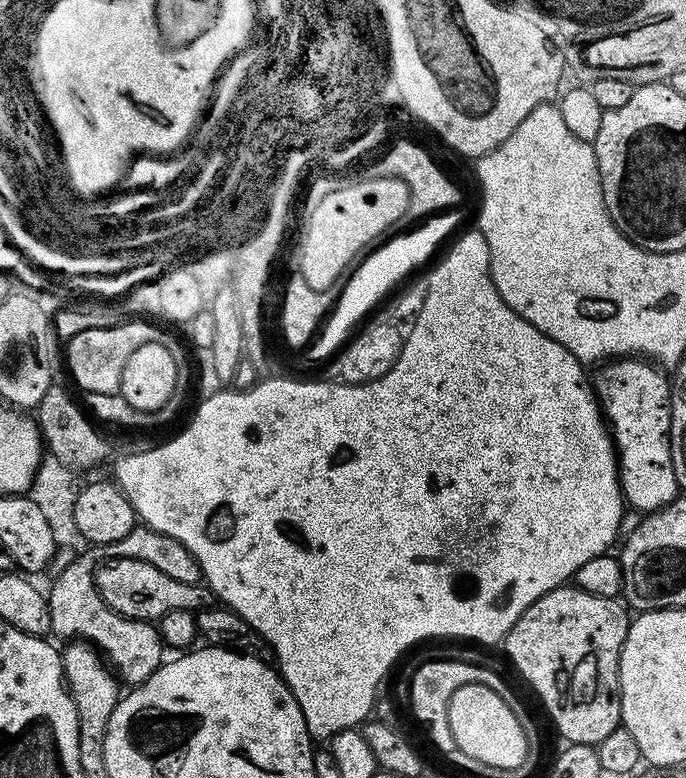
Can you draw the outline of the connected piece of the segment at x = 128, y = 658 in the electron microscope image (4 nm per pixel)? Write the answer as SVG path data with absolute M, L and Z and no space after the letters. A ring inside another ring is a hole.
M77 555L69 559L72 561L57 574L52 589L47 589L51 635L61 636L64 642L77 640L95 646L125 685L135 686L146 682L146 678L159 670L166 660L166 645L160 639L160 629L146 620L127 620L105 606L96 585L98 560L90 555ZM104 632L108 636L104 636Z

